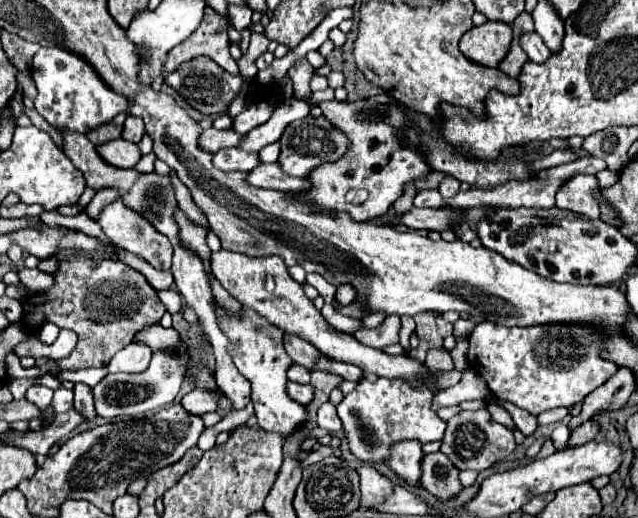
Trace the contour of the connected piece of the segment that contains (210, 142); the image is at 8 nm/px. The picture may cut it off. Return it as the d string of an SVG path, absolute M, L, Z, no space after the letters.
M206 129L200 133L200 147L208 153L216 153L226 147L238 147L240 135L234 133L232 129L226 131L216 131L216 129Z

